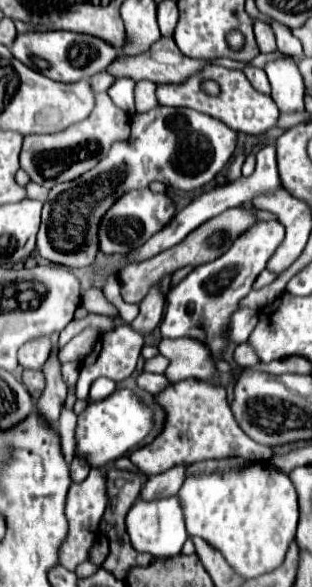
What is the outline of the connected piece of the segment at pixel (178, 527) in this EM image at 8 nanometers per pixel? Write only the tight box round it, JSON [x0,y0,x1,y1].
[125,497,187,557]

